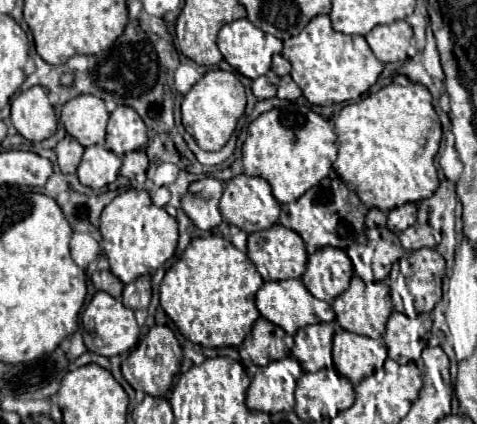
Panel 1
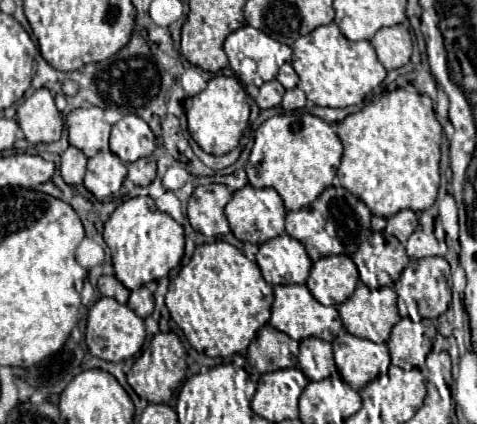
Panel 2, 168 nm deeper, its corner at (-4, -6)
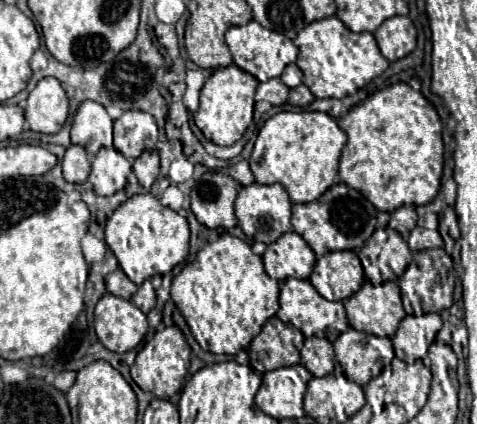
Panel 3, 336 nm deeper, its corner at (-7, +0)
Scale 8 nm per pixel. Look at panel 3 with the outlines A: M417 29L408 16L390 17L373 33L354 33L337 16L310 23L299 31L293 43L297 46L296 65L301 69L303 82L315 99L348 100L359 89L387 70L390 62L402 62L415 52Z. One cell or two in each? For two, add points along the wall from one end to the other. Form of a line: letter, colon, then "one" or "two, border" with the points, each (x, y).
A: two, border (373, 33), (381, 54), (389, 62)

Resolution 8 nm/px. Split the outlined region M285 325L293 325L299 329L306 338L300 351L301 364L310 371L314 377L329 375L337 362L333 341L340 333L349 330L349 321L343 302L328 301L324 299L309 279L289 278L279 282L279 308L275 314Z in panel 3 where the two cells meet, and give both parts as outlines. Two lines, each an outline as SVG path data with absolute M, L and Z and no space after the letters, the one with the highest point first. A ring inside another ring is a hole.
M289 278L279 282L279 308L275 314L285 325L293 325L307 337L320 337L336 341L340 333L349 330L349 321L343 302L324 299L309 279Z
M307 337L300 351L301 364L314 377L329 375L337 362L333 342L320 337Z

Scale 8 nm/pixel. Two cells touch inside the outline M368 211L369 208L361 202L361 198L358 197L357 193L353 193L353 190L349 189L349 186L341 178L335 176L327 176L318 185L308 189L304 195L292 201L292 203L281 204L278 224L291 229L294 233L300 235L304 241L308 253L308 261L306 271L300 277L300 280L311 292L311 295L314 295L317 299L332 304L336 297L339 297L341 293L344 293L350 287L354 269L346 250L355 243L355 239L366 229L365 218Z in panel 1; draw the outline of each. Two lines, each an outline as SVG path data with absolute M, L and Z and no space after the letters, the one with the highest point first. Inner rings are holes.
M327 176L297 200L281 204L278 224L300 235L308 255L328 246L346 251L366 229L368 211L357 193L353 193L341 178Z
M328 246L308 255L306 271L300 280L321 301L332 304L336 297L350 287L354 276L351 259L346 251Z

